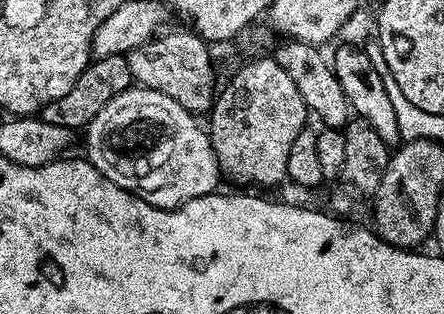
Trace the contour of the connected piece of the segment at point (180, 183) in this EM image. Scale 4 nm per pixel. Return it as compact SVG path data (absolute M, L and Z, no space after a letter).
M142 86L130 87L116 91L115 96L93 118L93 122L87 125L86 159L115 185L158 208L178 208L193 198L216 191L220 187L221 169L208 133L202 125L199 126L194 113L185 110L176 99L160 91Z

